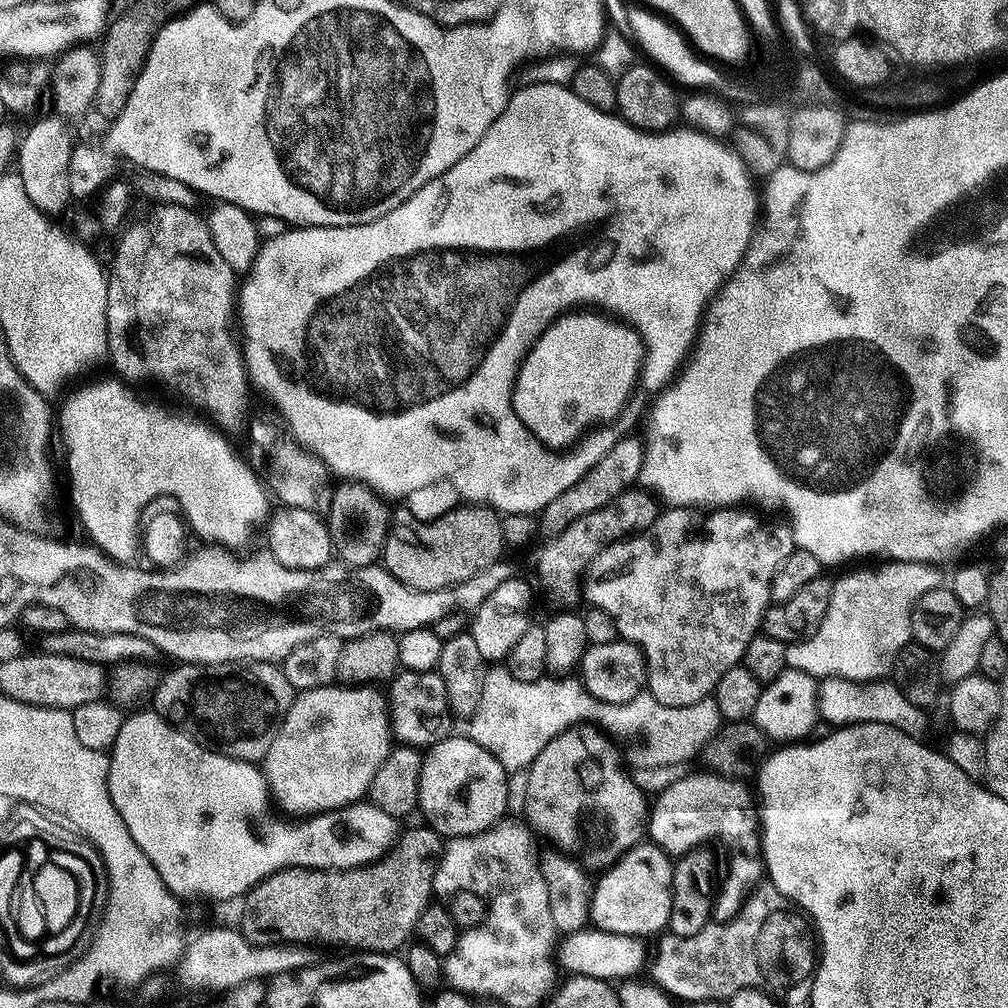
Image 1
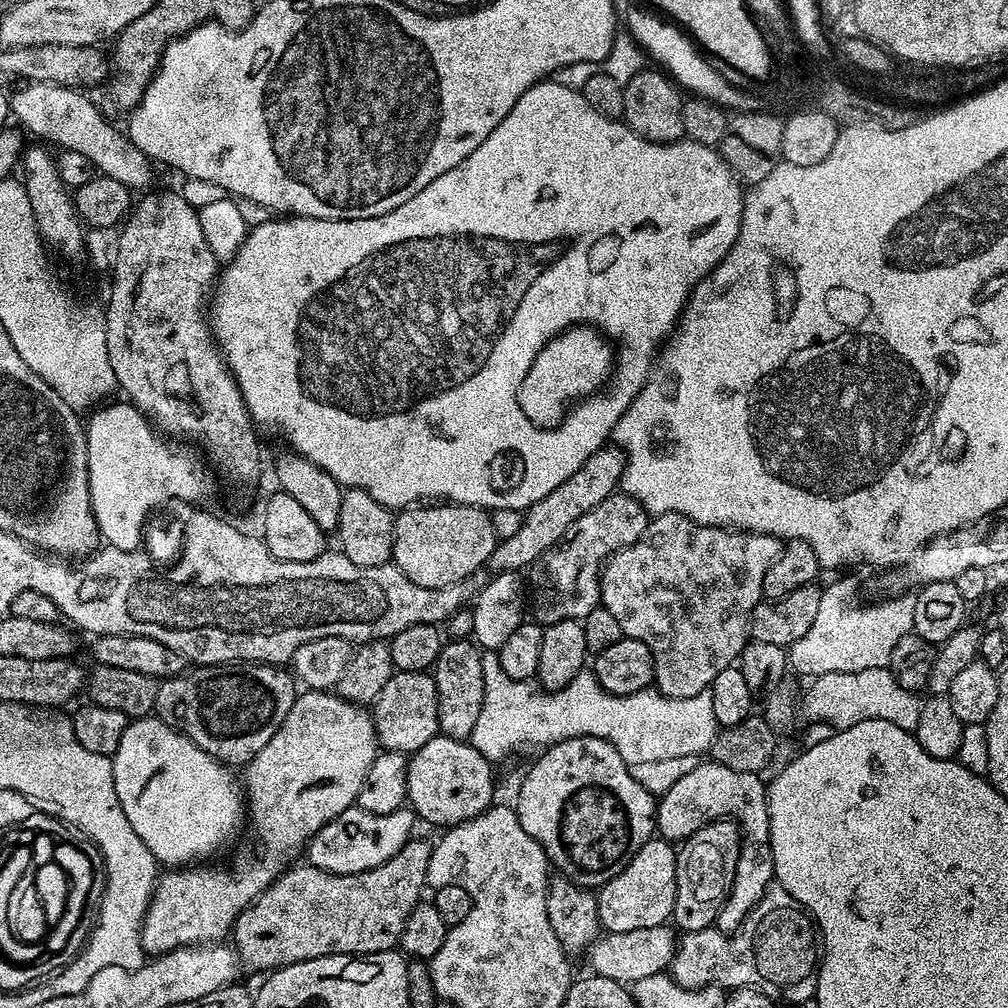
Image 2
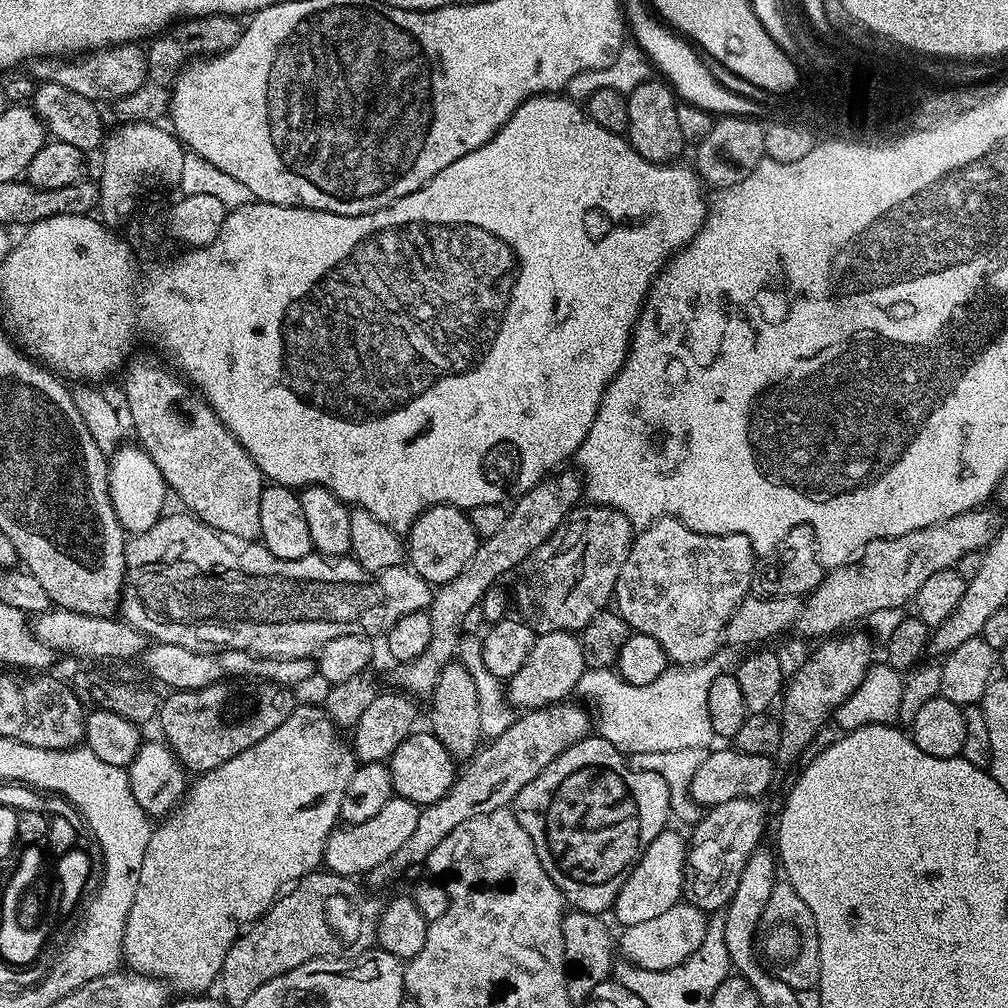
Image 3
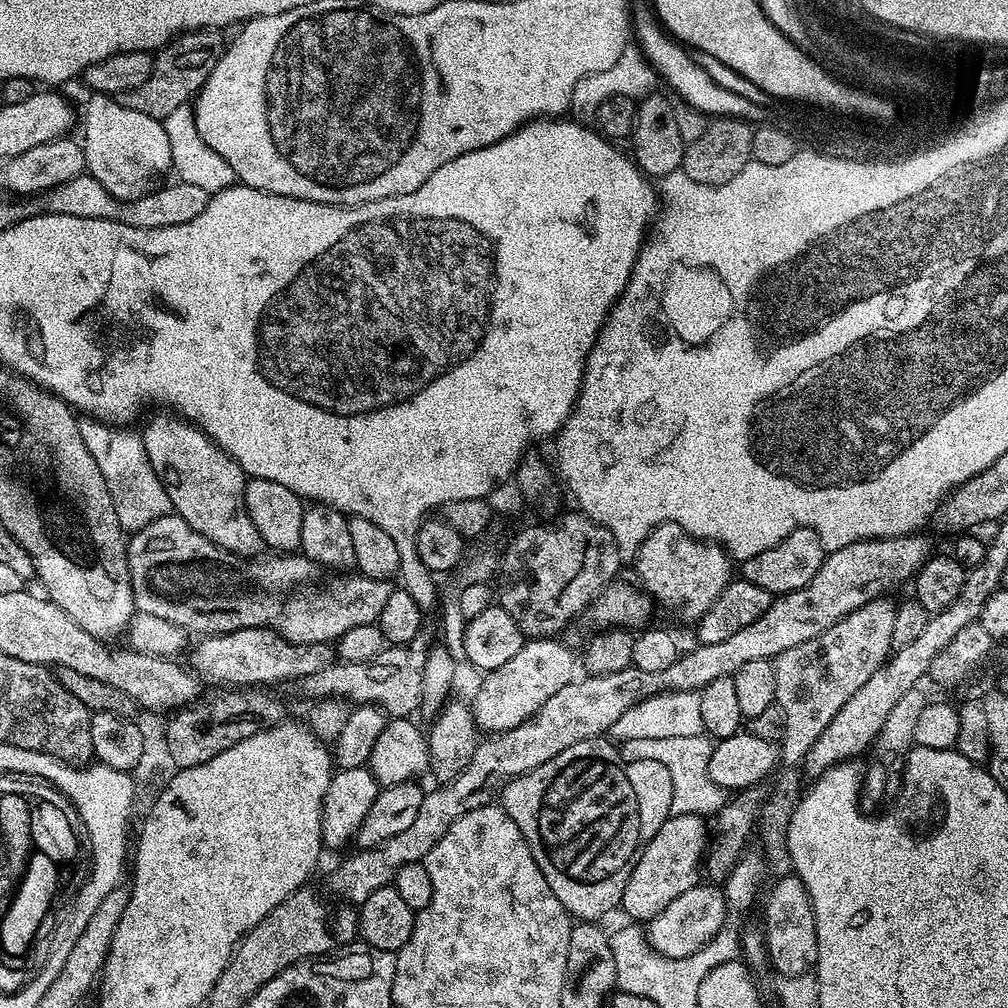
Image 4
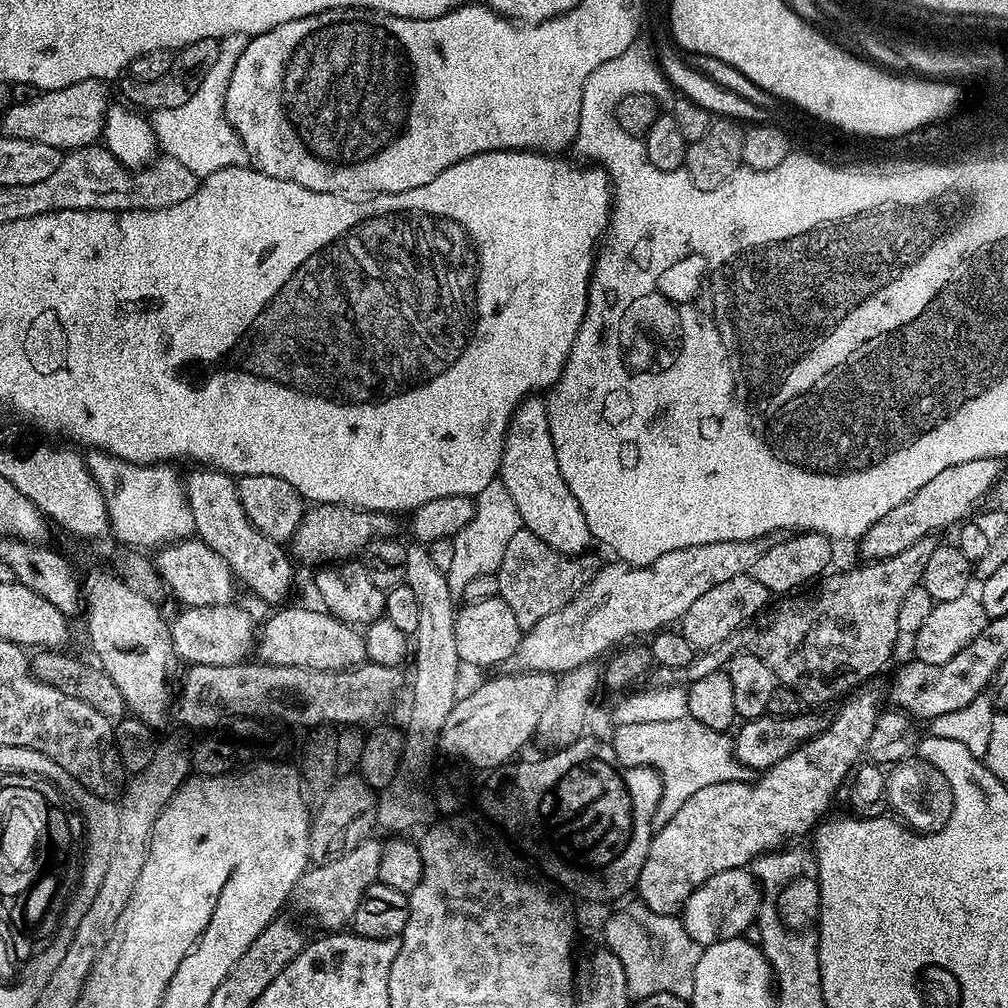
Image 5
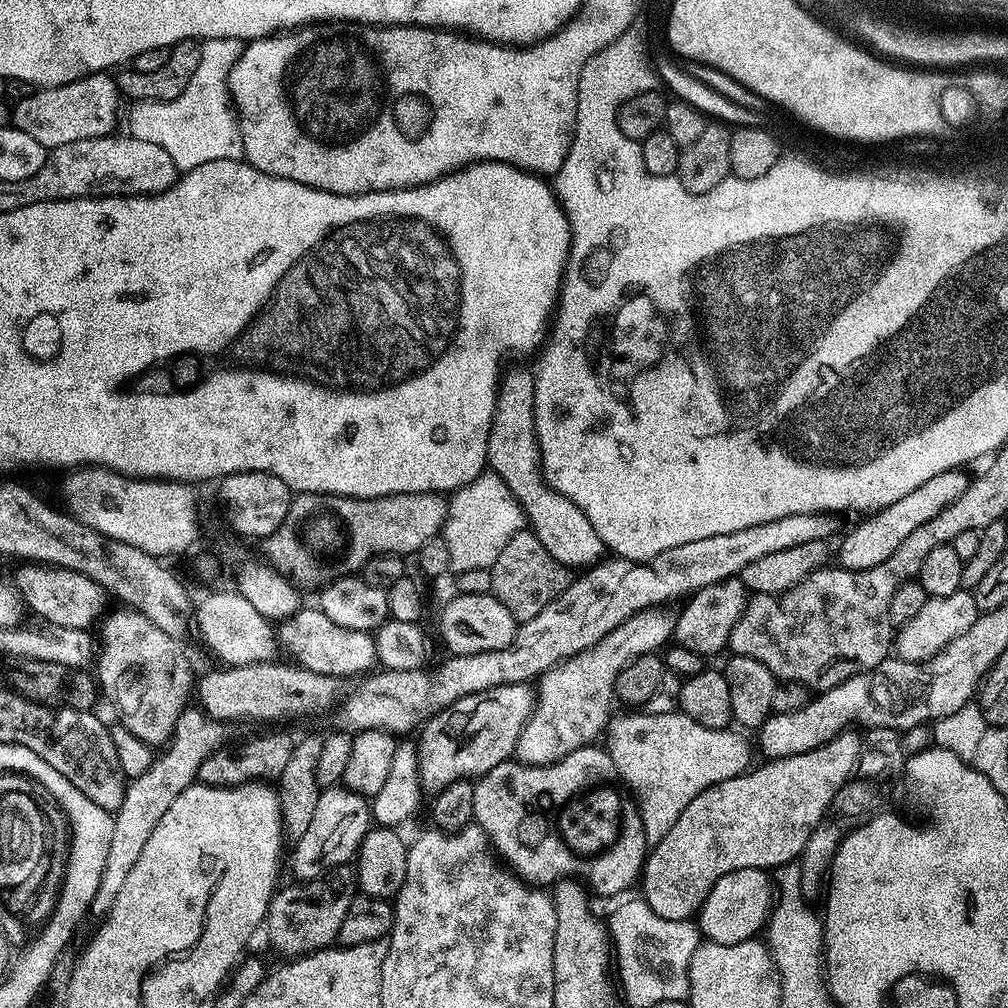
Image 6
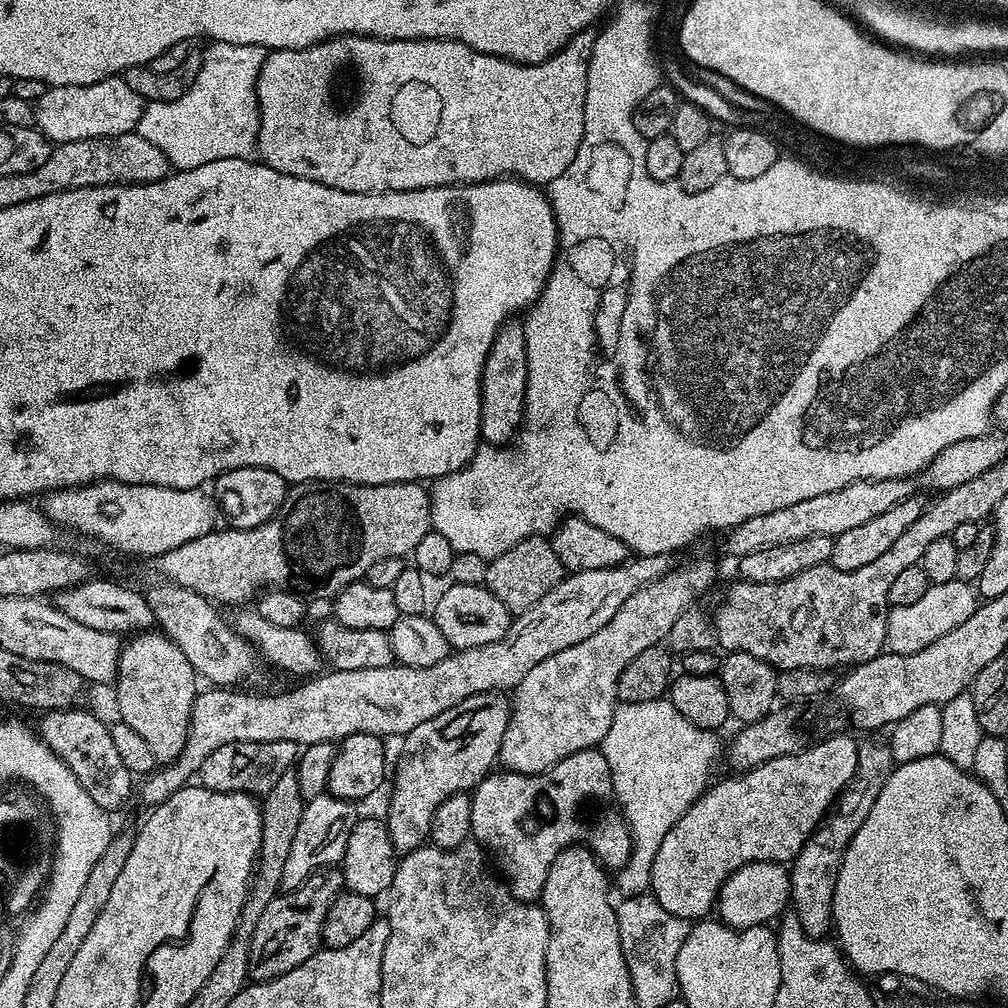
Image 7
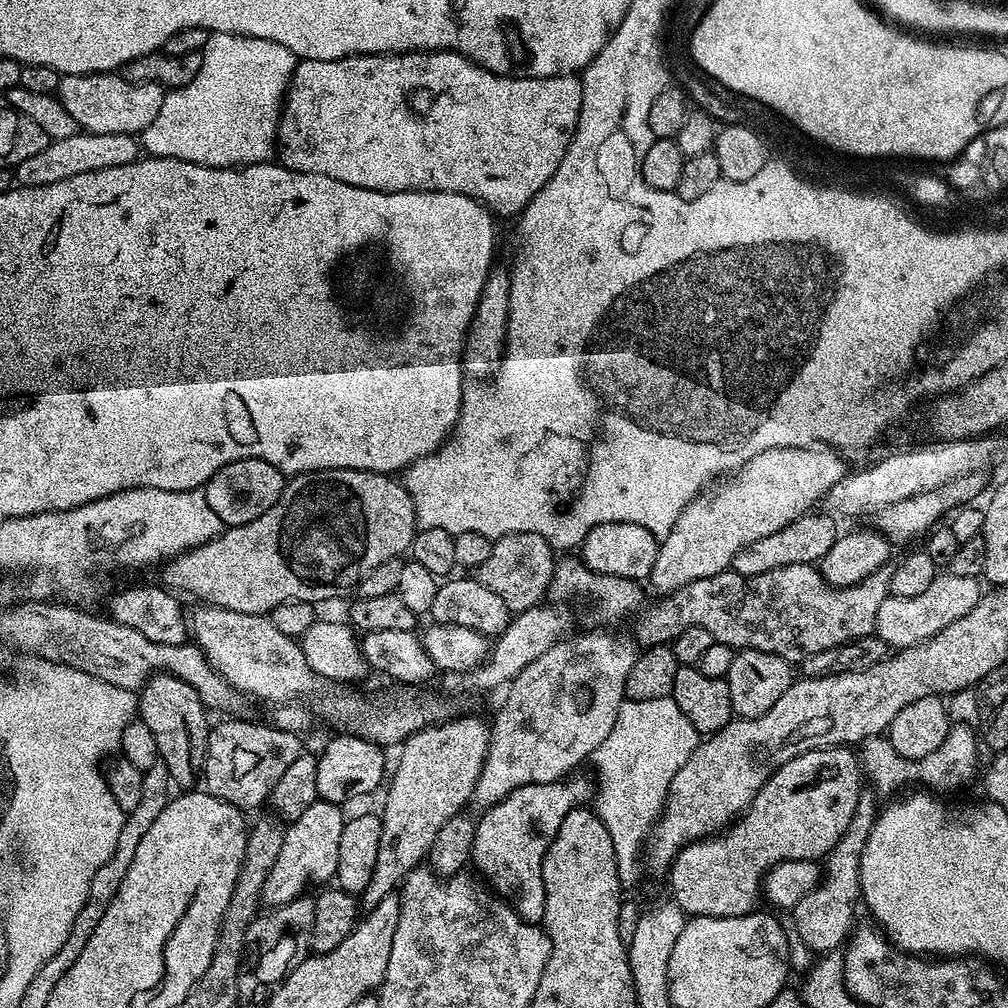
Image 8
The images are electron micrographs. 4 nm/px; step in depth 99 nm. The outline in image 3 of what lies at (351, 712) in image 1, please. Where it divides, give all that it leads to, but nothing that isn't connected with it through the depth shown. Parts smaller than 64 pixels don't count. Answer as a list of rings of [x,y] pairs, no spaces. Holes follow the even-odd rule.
[[[297,703],[292,712],[278,726],[278,730],[270,730],[262,742],[254,742],[242,754],[234,754],[226,762],[209,772],[199,773],[196,780],[179,797],[178,803],[153,827],[152,837],[146,846],[146,854],[142,858],[142,870],[138,874],[138,886],[134,894],[134,906],[130,906],[130,914],[124,920],[124,947],[122,960],[133,973],[139,976],[153,976],[160,981],[167,982],[173,989],[177,988],[180,994],[204,994],[208,988],[217,983],[220,971],[226,962],[226,954],[230,946],[234,946],[240,933],[256,923],[265,912],[271,908],[274,901],[293,882],[305,877],[309,872],[317,871],[321,867],[324,858],[324,847],[328,836],[337,827],[340,820],[340,806],[342,794],[346,792],[346,786],[350,778],[356,773],[358,761],[356,753],[352,751],[349,741],[342,737],[341,729],[331,720],[323,707],[312,704]]]

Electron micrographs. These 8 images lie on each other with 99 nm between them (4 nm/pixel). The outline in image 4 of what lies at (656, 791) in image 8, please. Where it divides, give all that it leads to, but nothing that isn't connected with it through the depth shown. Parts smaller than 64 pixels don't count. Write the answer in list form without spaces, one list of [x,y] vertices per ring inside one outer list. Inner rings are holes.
[[[701,734],[690,738],[634,738],[623,741],[618,751],[624,758],[644,757],[662,762],[673,778],[673,813],[678,816],[708,818],[717,813],[730,798],[729,789],[718,786],[708,776],[708,763],[713,747],[713,741]]]

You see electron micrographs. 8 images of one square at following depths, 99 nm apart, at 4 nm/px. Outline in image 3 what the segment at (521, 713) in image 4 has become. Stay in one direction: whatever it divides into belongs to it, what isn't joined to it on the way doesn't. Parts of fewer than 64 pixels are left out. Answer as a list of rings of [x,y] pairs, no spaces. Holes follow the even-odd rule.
[[[545,632],[537,635],[534,646],[530,650],[530,658],[522,662],[522,670],[508,677],[506,699],[516,710],[546,708],[550,704],[559,704],[567,701],[568,695],[579,689],[580,679],[585,671],[582,646],[577,633]]]

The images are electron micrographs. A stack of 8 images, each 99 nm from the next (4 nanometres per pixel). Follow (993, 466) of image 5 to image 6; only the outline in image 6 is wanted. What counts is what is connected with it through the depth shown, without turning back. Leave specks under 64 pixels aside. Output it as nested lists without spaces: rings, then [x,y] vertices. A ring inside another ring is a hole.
[[[948,468],[942,474],[934,474],[930,482],[922,482],[922,486],[918,486],[918,490],[910,490],[906,498],[898,498],[898,502],[886,506],[881,512],[873,512],[861,519],[864,521],[853,532],[846,533],[840,544],[839,567],[870,570],[870,566],[882,566],[882,562],[886,562],[886,558],[890,558],[890,554],[894,554],[894,550],[898,550],[898,546],[902,546],[906,538],[918,530],[918,526],[926,526],[926,522],[938,518],[938,514],[942,514],[951,504],[958,502],[962,494],[966,494],[970,485],[966,473],[959,468]]]

